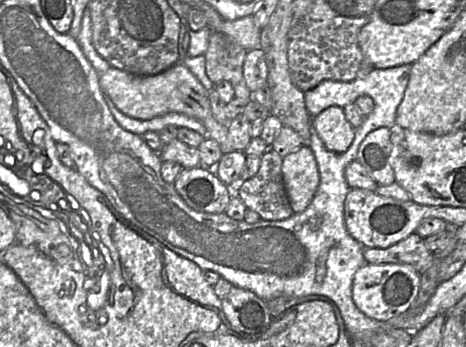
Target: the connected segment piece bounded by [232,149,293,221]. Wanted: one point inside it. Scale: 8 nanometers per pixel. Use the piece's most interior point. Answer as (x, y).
(264, 193)

